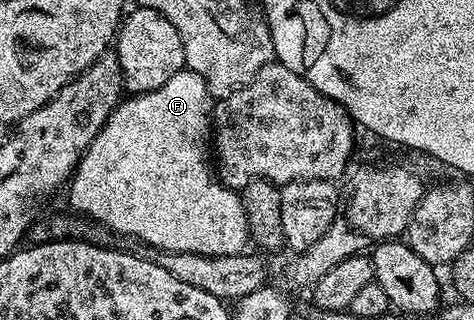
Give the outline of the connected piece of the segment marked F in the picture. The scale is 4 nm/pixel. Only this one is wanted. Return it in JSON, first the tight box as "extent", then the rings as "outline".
{"extent":[67,70,250,258],"outline":[[[179,70],[162,88],[125,97],[113,110],[67,183],[71,209],[77,215],[100,223],[113,235],[137,238],[153,246],[156,252],[192,252],[211,258],[245,253],[247,246],[244,245],[250,242],[248,214],[242,208],[239,193],[224,185],[214,169],[210,157],[213,138],[214,99],[206,88],[206,80],[193,70]]]}

